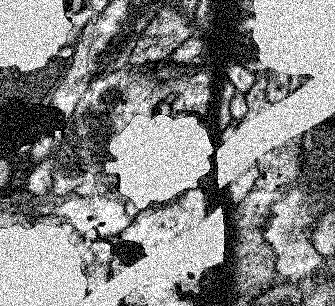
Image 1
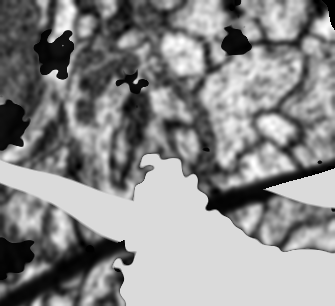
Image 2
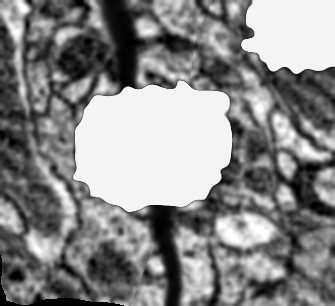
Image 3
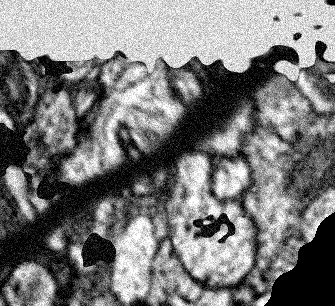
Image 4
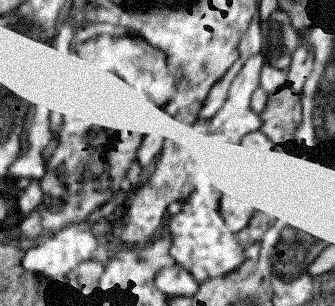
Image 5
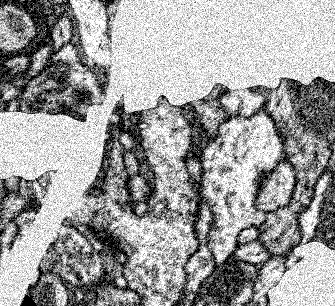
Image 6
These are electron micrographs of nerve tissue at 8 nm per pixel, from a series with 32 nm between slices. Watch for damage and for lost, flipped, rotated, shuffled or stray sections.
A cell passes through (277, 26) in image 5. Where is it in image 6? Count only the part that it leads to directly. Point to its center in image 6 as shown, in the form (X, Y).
(230, 287)

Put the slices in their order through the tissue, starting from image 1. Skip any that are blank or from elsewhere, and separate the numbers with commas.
1, 2, 3, 4, 5, 6

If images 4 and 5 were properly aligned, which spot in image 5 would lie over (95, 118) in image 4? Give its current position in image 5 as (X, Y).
(152, 16)

